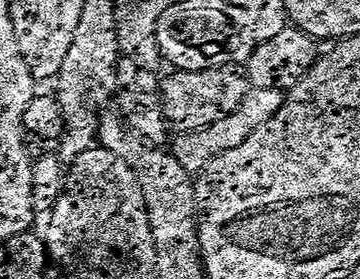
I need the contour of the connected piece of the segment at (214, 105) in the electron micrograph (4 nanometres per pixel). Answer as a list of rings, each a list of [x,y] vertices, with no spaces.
[[[246,63],[213,66],[209,70],[196,72],[180,71],[175,75],[179,76],[162,81],[162,108],[170,123],[185,132],[217,126],[233,118],[253,94],[251,69]]]

